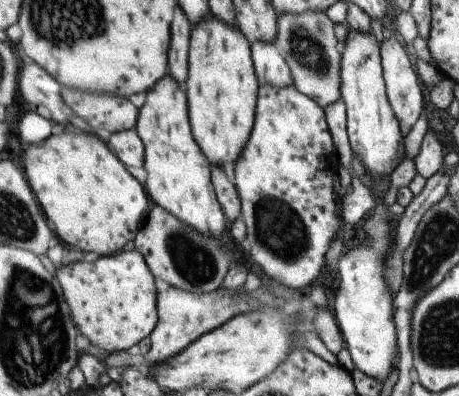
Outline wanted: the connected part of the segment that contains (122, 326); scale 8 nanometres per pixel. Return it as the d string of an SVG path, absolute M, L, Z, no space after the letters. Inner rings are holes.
M140 250L122 251L103 255L94 262L73 262L67 265L56 266L52 264L56 277L64 287L66 297L71 309L75 324L80 324L81 333L90 343L108 354L116 351L128 351L130 347L138 345L159 324L158 295L162 284L152 273L147 259Z

